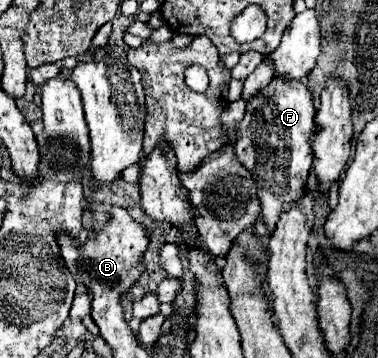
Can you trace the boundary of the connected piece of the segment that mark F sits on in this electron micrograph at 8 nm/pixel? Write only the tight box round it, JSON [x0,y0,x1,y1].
[236,78,316,232]

